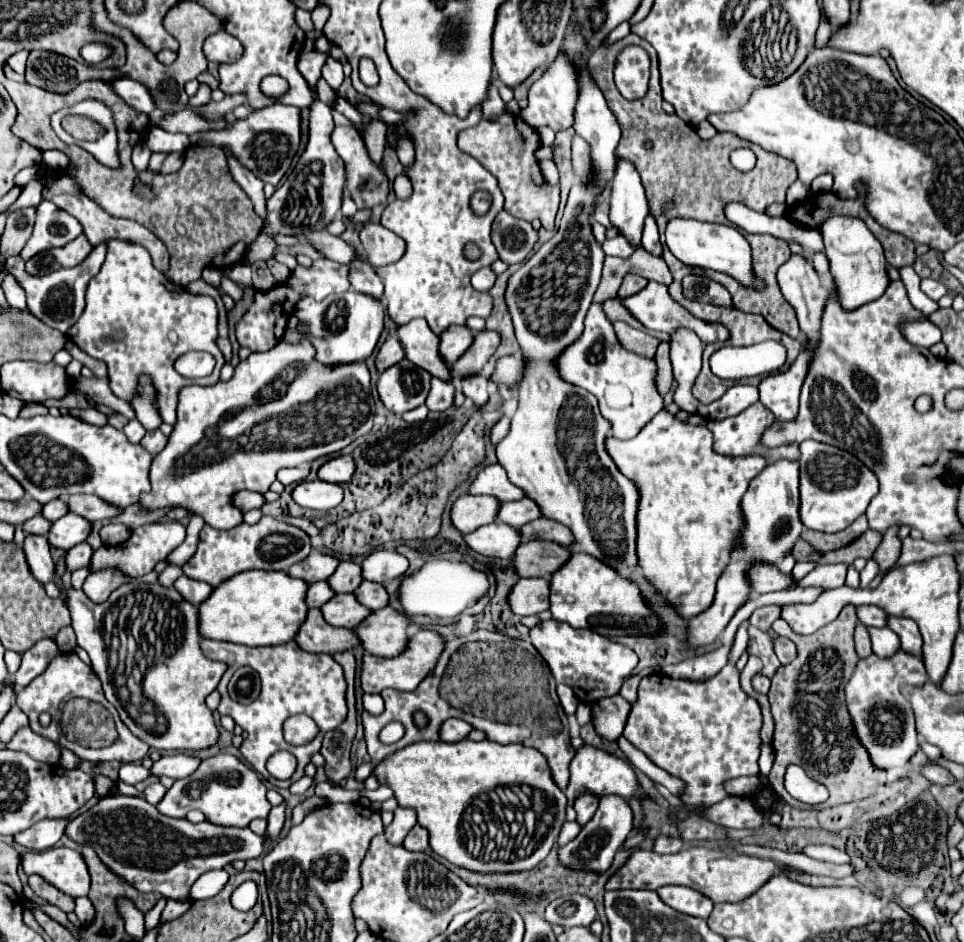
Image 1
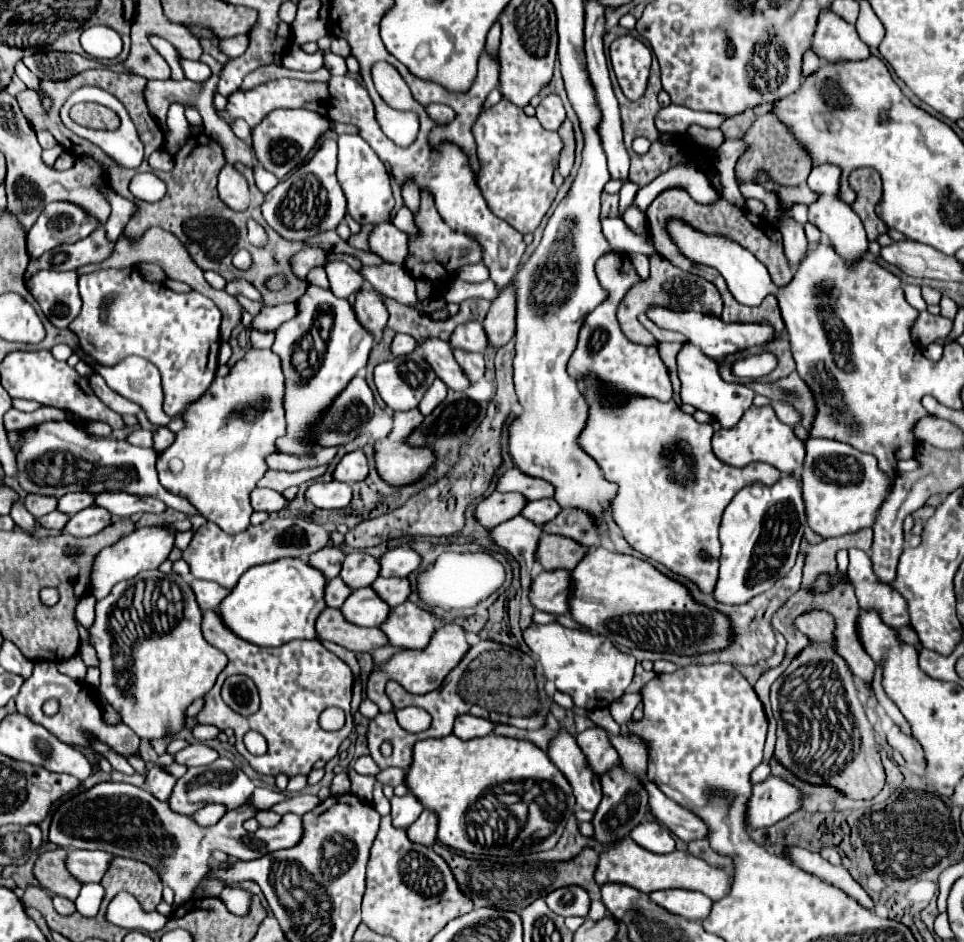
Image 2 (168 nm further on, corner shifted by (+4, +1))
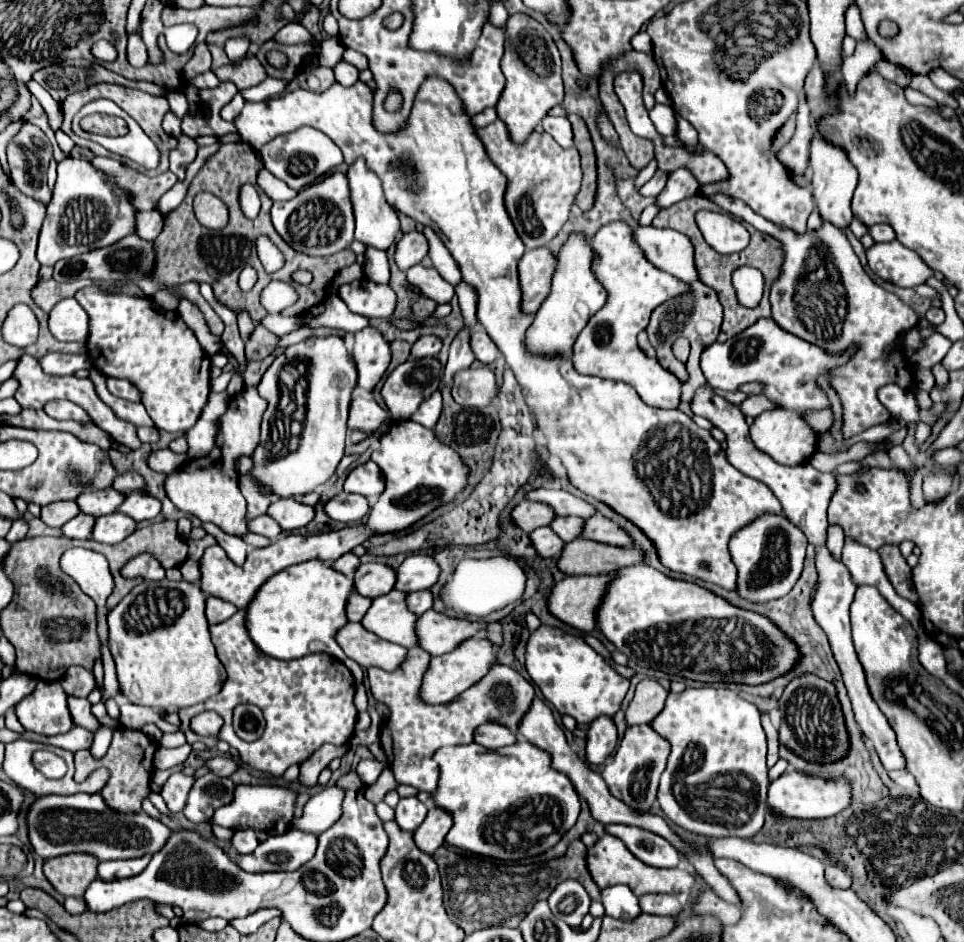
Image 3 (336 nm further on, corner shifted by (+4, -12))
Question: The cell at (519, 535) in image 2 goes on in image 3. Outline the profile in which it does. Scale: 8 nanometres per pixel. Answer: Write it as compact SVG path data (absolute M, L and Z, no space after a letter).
M537 528L529 534L529 540L541 558L555 558L563 548L563 540L551 532L551 528Z

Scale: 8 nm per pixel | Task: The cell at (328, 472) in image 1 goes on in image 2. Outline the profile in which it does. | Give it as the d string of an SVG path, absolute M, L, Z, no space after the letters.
M361 449L347 453L341 459L341 463L335 467L335 473L333 473L337 481L349 483L349 485L363 481L367 475L369 475L369 461Z

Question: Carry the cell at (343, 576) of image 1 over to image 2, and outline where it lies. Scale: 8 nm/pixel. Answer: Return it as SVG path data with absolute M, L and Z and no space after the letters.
M351 553L345 557L341 577L353 589L367 587L379 577L379 561L367 553Z

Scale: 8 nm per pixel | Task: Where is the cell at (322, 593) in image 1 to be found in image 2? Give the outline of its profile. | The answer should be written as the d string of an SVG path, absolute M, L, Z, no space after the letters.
M335 577L327 583L327 605L329 607L341 607L351 593L353 593L353 589L347 587L341 577Z

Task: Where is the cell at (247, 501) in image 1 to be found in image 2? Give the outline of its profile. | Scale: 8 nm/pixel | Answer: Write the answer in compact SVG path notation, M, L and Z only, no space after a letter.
M253 489L251 493L251 505L255 511L281 511L289 505L289 499L285 499L281 493L273 489Z

